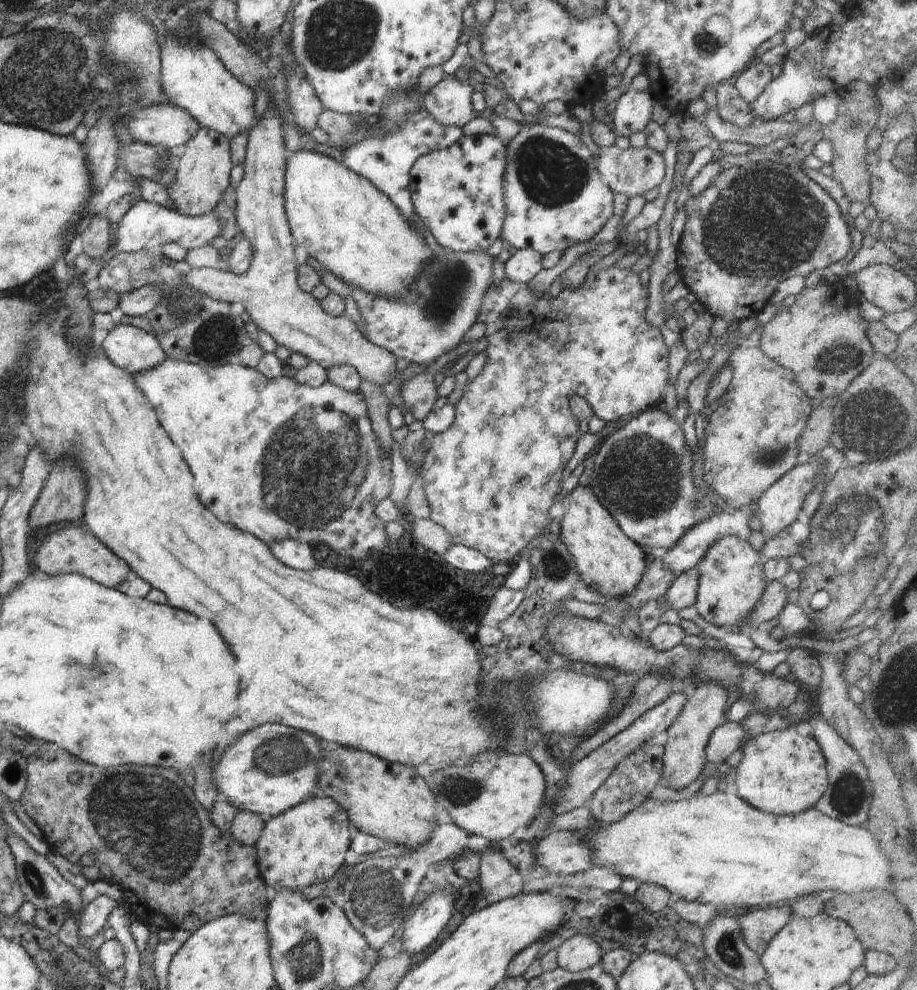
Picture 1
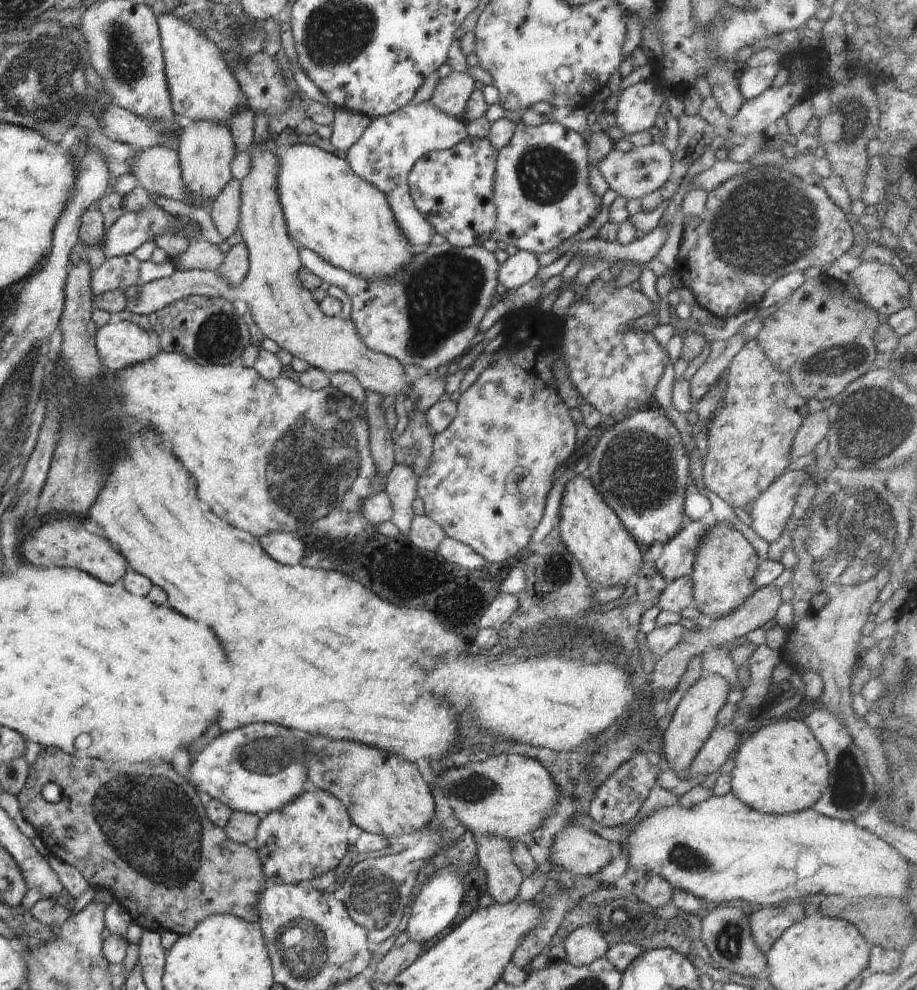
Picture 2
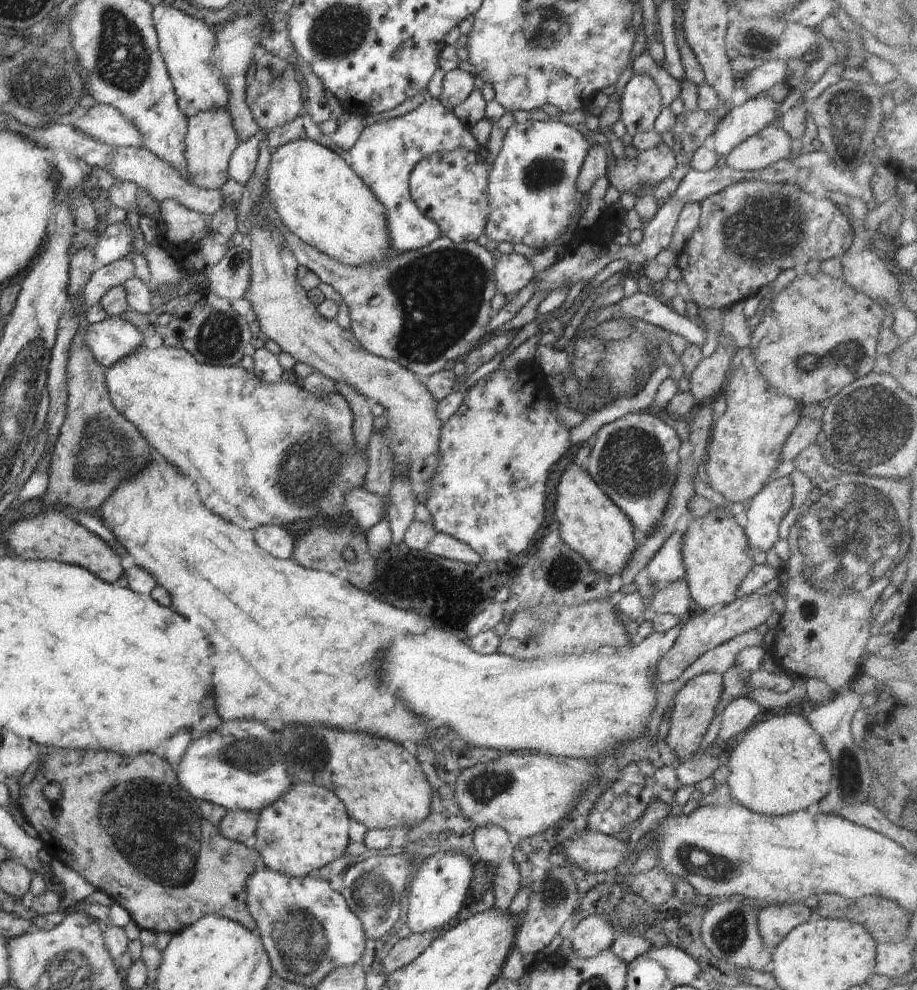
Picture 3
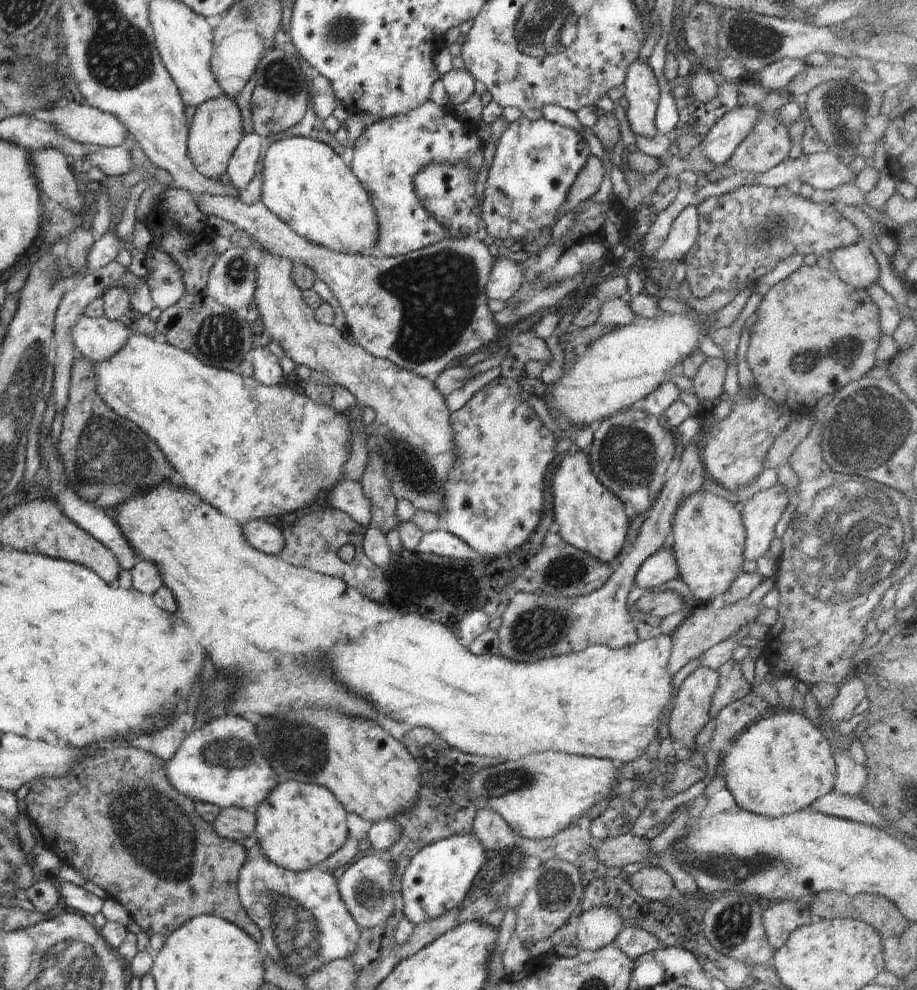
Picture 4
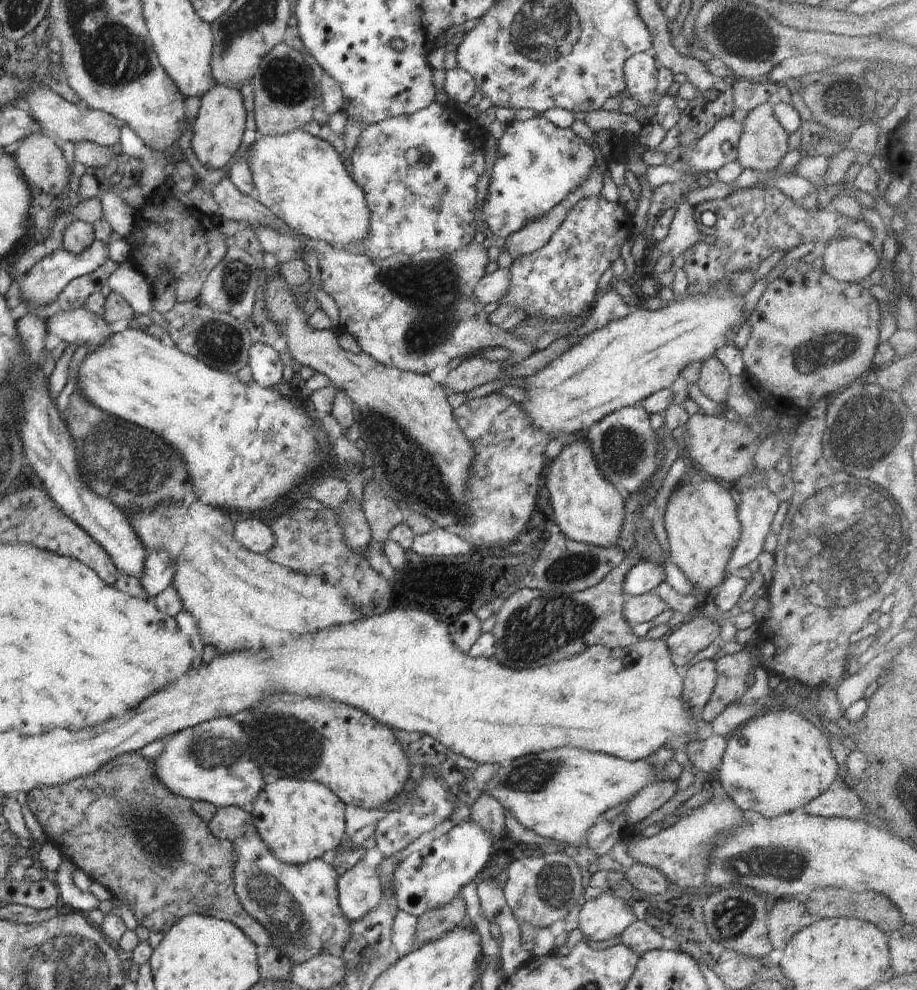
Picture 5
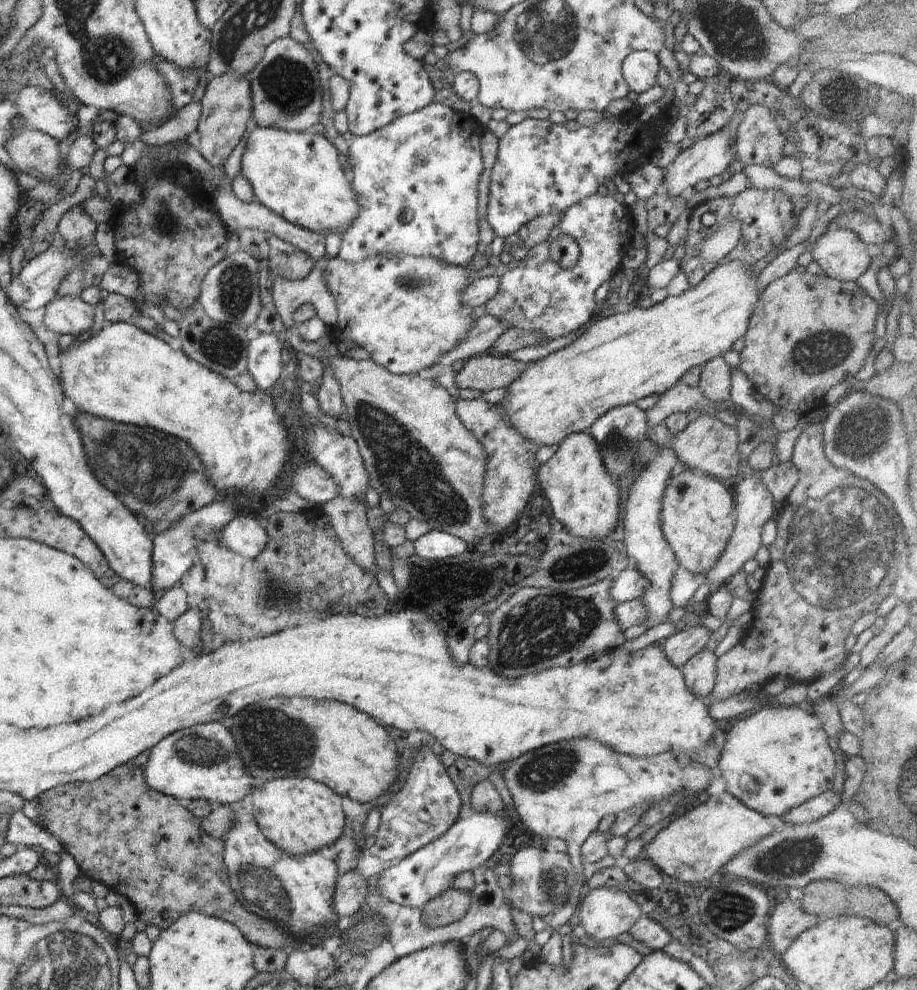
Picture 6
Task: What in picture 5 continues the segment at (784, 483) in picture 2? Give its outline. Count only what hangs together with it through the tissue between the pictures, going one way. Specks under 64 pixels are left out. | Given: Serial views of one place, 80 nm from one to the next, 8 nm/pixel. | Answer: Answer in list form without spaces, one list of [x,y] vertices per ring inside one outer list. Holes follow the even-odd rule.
[[[764,486],[740,488],[740,491],[736,491],[736,493],[738,496],[736,498],[736,516],[738,522],[740,522],[740,538],[736,540],[732,556],[728,558],[728,566],[726,566],[726,572],[724,572],[726,576],[739,573],[741,568],[757,561],[758,556],[764,550],[766,536],[771,532],[772,520],[774,520],[778,506],[781,504],[778,498]]]

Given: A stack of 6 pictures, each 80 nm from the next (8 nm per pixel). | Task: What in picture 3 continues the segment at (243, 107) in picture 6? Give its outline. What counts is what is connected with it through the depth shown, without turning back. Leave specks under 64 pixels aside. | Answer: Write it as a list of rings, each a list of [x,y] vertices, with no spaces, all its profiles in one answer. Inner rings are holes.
[[[210,109],[190,117],[184,142],[184,156],[191,184],[201,189],[219,190],[229,179],[229,160],[240,143],[229,112],[226,109]]]

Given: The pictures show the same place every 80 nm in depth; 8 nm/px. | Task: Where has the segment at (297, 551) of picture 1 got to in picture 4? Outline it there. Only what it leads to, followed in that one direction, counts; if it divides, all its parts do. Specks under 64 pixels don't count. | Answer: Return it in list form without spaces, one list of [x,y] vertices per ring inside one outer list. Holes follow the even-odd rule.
[[[250,521],[242,525],[244,536],[252,548],[262,550],[266,554],[278,554],[285,547],[283,532],[278,526],[267,521]]]

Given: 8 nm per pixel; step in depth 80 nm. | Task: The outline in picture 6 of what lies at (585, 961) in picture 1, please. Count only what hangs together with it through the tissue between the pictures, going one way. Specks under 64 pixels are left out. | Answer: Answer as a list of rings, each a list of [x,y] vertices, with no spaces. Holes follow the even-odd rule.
[[[605,885],[590,890],[579,903],[578,912],[584,933],[595,940],[610,940],[629,933],[642,916],[634,898]]]

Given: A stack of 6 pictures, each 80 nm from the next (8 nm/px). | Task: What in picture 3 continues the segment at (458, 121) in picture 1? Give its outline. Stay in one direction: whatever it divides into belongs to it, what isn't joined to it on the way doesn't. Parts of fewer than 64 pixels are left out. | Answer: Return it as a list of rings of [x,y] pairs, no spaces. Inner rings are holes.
[[[453,69],[443,78],[442,93],[438,101],[452,111],[455,106],[462,104],[468,95],[475,89],[475,78],[462,69]]]

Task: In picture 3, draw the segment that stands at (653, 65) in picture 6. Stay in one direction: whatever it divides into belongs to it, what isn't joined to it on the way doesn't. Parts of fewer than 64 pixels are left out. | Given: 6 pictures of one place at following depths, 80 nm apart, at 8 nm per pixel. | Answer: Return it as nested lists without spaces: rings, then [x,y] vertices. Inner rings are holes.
[[[634,72],[619,100],[620,118],[630,136],[653,130],[661,113],[658,85],[647,75]]]

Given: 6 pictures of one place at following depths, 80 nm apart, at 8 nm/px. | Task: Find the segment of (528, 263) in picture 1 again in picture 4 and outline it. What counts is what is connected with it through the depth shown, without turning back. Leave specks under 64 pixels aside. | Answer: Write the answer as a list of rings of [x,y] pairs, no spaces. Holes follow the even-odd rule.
[[[496,258],[491,268],[490,280],[487,284],[488,298],[498,298],[500,300],[510,300],[525,282],[521,272],[522,262],[514,261],[510,258]]]

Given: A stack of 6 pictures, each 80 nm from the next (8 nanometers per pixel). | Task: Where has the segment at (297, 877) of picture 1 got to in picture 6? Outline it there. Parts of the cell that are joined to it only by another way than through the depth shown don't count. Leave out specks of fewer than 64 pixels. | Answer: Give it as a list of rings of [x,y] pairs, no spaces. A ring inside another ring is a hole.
[[[285,777],[257,784],[253,787],[251,802],[254,807],[252,817],[260,826],[264,836],[276,848],[284,850],[291,856],[306,856],[310,852],[320,851],[324,846],[330,847],[344,832],[346,818],[342,809],[342,797],[335,794],[328,786],[308,777]]]

